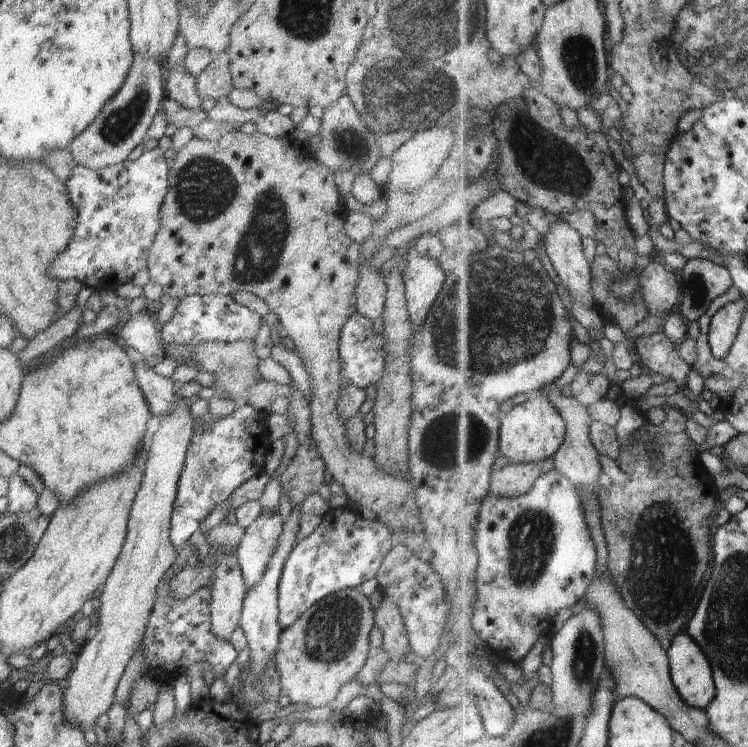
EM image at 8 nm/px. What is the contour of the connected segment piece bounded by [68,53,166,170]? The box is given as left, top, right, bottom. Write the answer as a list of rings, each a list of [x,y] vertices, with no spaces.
[[[134,53],[132,68],[122,88],[104,104],[96,120],[68,144],[68,150],[77,165],[100,170],[127,160],[132,150],[147,138],[150,124],[158,108],[161,108],[162,98],[166,95],[165,73],[165,64]]]

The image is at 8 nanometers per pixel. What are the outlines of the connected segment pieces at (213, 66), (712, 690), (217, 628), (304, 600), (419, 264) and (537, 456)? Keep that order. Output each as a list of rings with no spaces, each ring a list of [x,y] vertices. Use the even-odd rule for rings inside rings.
[[[222,52],[218,58],[214,57],[204,68],[204,72],[196,76],[196,88],[201,99],[225,98],[232,92],[233,87],[227,52]]]
[[[680,634],[668,652],[672,679],[681,698],[689,706],[706,711],[718,693],[707,655],[690,634]]]
[[[233,552],[226,553],[225,557],[219,562],[214,572],[214,584],[211,588],[210,622],[211,632],[218,641],[229,642],[233,631],[239,628],[241,613],[243,610],[243,601],[247,594],[237,555]]]
[[[331,509],[324,514],[322,519],[320,526],[312,534],[295,544],[283,565],[278,588],[278,623],[283,630],[289,628],[306,610],[309,610],[316,602],[320,602],[326,596],[348,588],[360,588],[365,581],[376,578],[384,558],[395,544],[392,532],[377,518],[366,520],[359,514],[356,515],[354,522],[338,524],[334,511]]]
[[[413,246],[408,247],[406,266],[402,280],[405,286],[405,300],[411,322],[420,325],[435,304],[447,274],[436,259],[418,255]]]
[[[546,393],[535,400],[516,405],[504,415],[501,425],[500,453],[508,457],[514,465],[540,463],[554,458],[567,438],[567,423],[563,415],[546,397]]]

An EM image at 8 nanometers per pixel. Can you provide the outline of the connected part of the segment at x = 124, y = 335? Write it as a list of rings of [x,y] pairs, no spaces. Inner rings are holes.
[[[145,310],[131,316],[126,323],[113,329],[113,331],[122,345],[128,344],[132,346],[134,349],[138,350],[147,361],[155,362],[163,356],[163,353],[166,350],[165,345],[161,340],[161,332],[158,323],[152,321]]]

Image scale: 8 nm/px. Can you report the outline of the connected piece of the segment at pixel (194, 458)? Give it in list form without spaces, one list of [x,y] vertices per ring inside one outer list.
[[[197,397],[190,406],[195,432],[179,479],[169,531],[170,543],[178,551],[189,543],[191,536],[200,529],[200,523],[216,505],[228,501],[234,490],[264,471],[265,457],[271,446],[265,429],[266,414],[243,402],[233,414],[214,420],[208,415],[208,406],[207,400]]]

